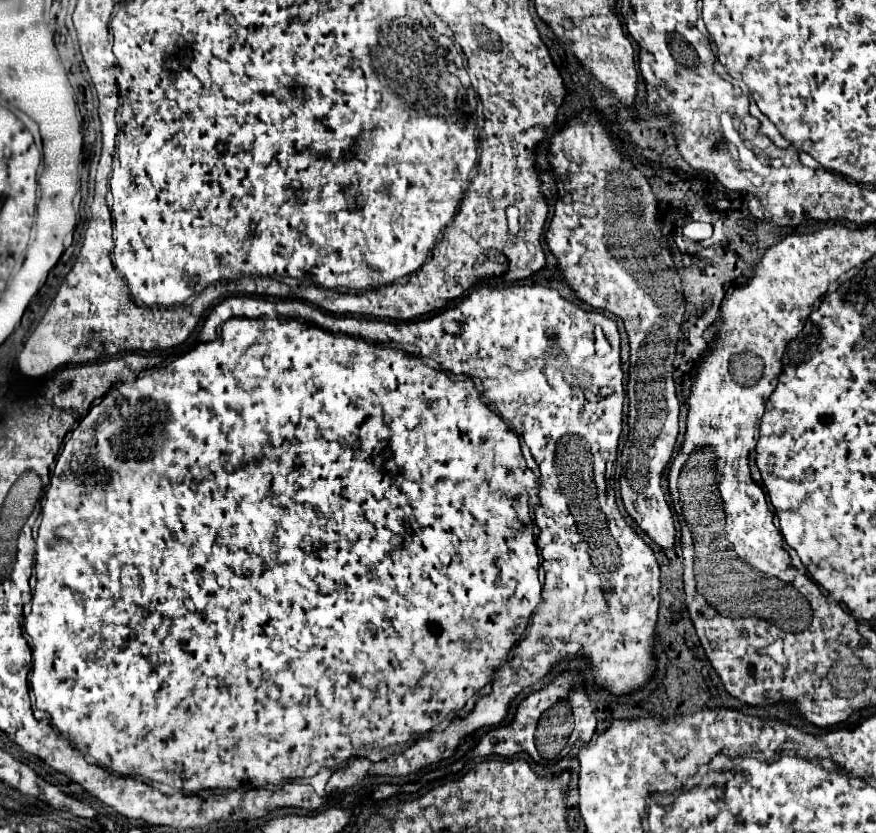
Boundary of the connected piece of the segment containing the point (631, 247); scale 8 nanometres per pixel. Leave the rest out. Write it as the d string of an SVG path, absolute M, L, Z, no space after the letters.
M583 110L577 118L569 120L551 137L549 162L557 178L559 198L555 204L554 216L545 234L549 250L555 254L563 276L577 296L593 306L623 320L629 344L631 344L631 366L629 366L629 436L621 450L623 476L619 480L621 500L629 516L641 526L649 538L661 548L671 548L675 542L675 526L665 492L661 488L661 476L669 464L677 440L679 422L679 400L673 384L673 356L679 340L679 328L685 312L685 298L681 280L673 266L671 254L659 232L655 214L657 200L653 194L639 192L631 186L631 174L623 164L619 152L611 146L607 130L601 126L599 116L591 110Z

